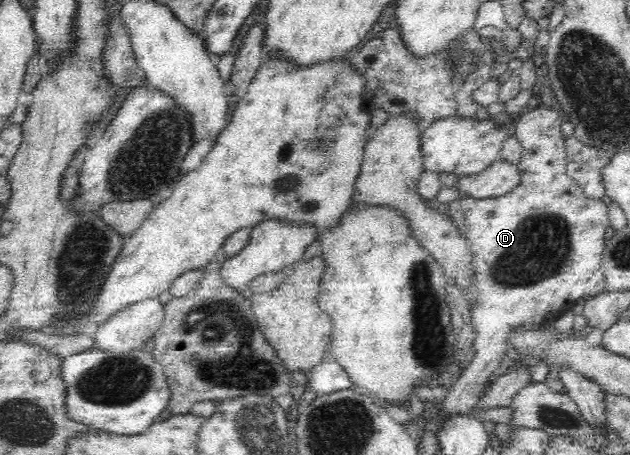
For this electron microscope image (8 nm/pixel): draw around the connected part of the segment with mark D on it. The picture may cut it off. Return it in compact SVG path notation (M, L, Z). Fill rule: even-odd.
M536 107L532 111L524 113L515 123L514 137L519 142L522 148L521 161L518 163L518 171L521 175L521 181L513 191L506 193L498 198L487 199L475 199L471 196L463 195L459 201L451 201L449 203L450 208L448 214L451 217L451 221L457 226L460 236L466 241L468 245L468 252L472 257L470 261L470 276L471 281L467 285L466 300L468 301L468 315L470 315L470 327L474 331L474 337L470 341L475 349L475 356L470 361L470 364L465 368L459 368L459 377L457 381L453 382L453 385L446 391L445 398L442 401L443 413L439 415L441 417L445 412L457 412L463 414L469 414L471 409L478 403L481 391L488 386L490 381L498 373L499 365L501 362L508 360L507 349L511 349L511 340L509 335L513 335L515 331L535 331L537 327L542 327L544 324L559 319L563 313L572 310L579 300L592 299L602 295L606 292L607 281L605 280L605 272L603 272L600 266L602 251L604 249L605 232L609 227L610 221L608 216L608 208L612 203L609 196L605 195L602 198L589 198L584 193L584 190L578 185L577 182L571 180L567 175L567 159L566 159L566 143L565 135L561 131L562 123L564 120L559 116L559 113L552 108Z

